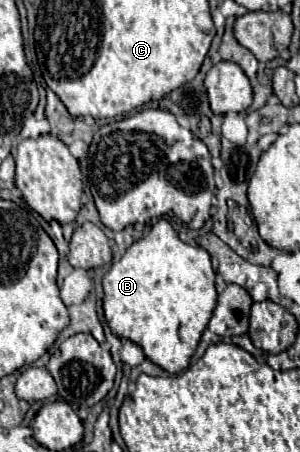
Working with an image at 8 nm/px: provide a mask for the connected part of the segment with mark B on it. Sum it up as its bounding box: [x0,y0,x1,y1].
[103,219,217,375]

